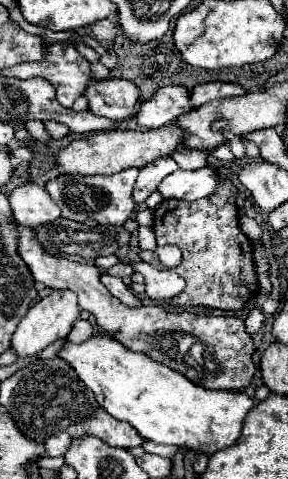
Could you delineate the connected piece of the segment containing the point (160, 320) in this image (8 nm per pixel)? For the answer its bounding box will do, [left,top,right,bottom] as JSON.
[19,226,253,390]

